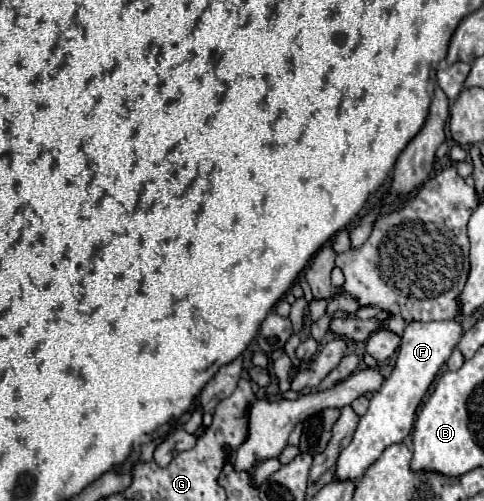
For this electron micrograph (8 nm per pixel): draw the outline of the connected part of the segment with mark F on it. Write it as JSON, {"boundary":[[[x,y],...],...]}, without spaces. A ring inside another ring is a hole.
{"boundary":[[[441,320],[441,322],[411,322],[407,324],[401,346],[397,354],[395,368],[389,378],[381,384],[369,402],[367,412],[361,416],[351,444],[341,452],[337,460],[337,478],[339,480],[357,480],[391,444],[403,442],[413,428],[415,412],[427,394],[433,378],[441,366],[449,360],[453,348],[457,346],[463,334],[463,324],[459,320]]]}

